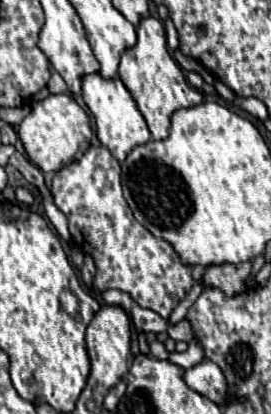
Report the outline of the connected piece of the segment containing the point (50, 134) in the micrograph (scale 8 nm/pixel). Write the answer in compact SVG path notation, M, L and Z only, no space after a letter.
M50 94L34 104L32 112L18 126L18 136L32 164L42 172L58 172L74 160L82 142L92 138L92 128L88 114L78 106L72 94Z

